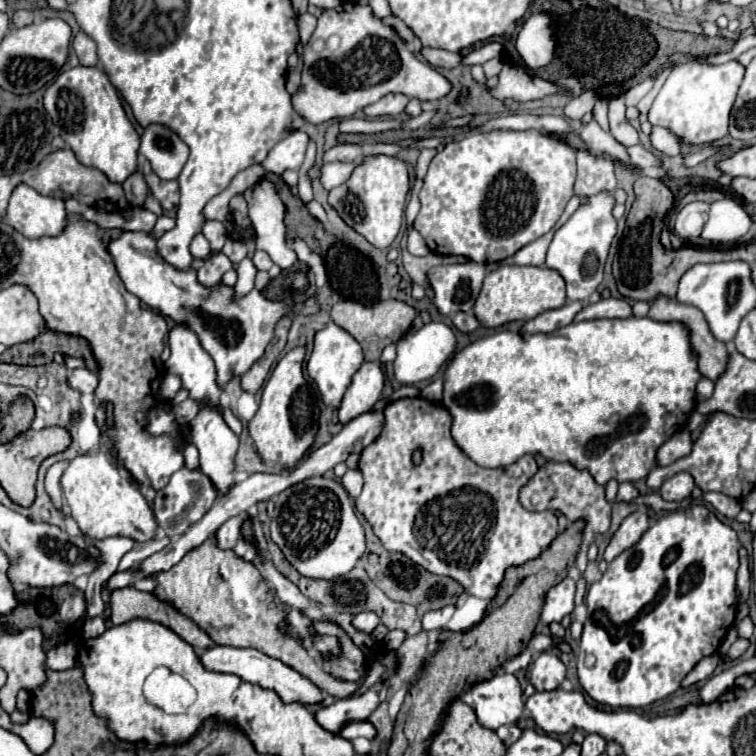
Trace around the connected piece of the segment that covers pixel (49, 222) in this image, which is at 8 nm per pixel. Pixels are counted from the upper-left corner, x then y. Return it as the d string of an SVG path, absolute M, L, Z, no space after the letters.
M19 184L11 194L5 220L25 238L59 236L69 222L69 212L61 198L41 196L33 188Z

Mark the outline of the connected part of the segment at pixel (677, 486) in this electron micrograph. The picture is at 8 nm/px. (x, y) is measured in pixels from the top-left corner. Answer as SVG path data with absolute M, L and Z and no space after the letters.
M679 472L673 478L667 478L663 482L663 486L659 488L659 494L667 502L671 502L671 500L683 500L683 498L691 496L693 488L695 488L693 476L689 472Z

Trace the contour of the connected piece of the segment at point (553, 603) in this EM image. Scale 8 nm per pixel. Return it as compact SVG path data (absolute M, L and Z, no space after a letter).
M565 578L547 592L547 600L545 600L545 606L541 612L541 620L545 624L561 622L563 616L571 614L573 606L575 606L575 580Z

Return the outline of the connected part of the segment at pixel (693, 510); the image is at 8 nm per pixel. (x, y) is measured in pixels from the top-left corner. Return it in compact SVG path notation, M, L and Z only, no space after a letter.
M693 504L659 518L633 548L621 552L609 564L603 578L591 584L587 592L589 614L577 656L579 684L583 690L597 704L611 708L643 708L673 694L693 666L721 646L727 630L735 622L737 550L737 532L703 504Z

